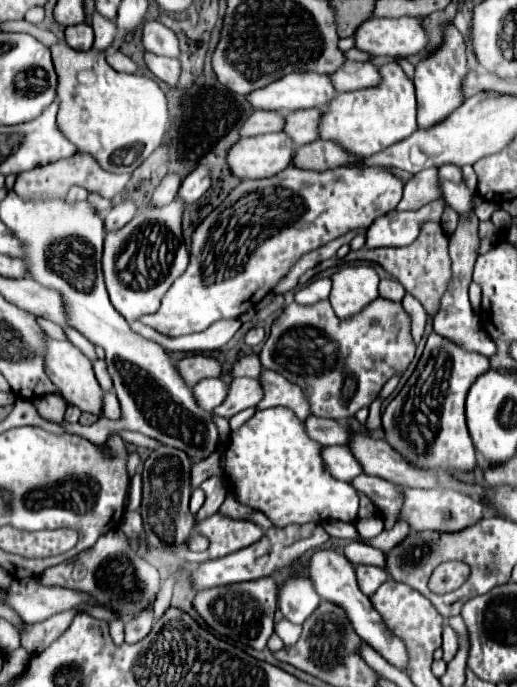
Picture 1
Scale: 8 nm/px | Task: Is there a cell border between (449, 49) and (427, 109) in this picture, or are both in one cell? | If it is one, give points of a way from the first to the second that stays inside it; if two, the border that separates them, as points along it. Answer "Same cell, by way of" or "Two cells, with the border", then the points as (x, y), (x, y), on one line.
Same cell, by way of (439, 100)

